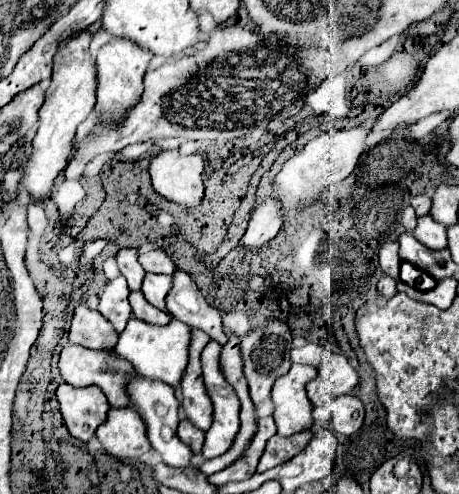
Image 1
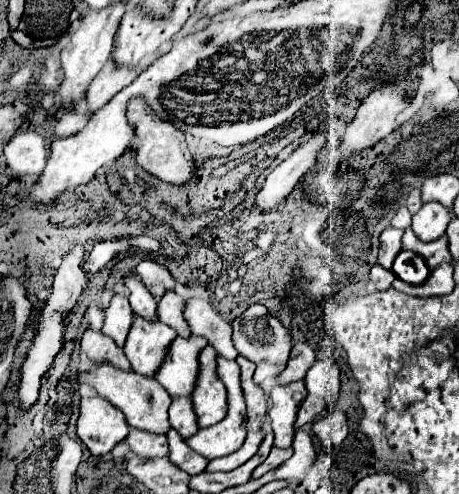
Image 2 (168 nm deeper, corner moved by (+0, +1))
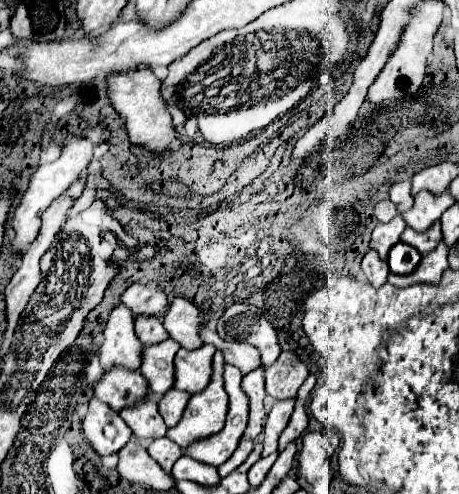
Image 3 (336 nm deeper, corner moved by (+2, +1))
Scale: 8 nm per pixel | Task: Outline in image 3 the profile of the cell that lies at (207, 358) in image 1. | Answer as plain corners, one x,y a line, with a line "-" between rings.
225,365
225,391
229,395
229,413
225,427
219,433
205,437
203,441
195,441
195,445
189,445
185,449
185,455
215,467
225,463
233,455
247,427
249,399
241,391
241,373
233,365

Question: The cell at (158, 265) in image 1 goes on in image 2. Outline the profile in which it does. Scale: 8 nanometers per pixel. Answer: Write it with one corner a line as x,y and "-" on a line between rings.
141,261
135,267
135,273
155,299
161,299
167,291
175,289
175,279
171,277
171,273
155,261

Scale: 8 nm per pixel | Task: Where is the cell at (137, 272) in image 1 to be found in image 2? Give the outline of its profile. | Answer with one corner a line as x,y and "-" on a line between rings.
137,275
127,277
125,283
131,289
129,303
131,303
131,309
135,311
135,315
139,315
147,321
157,321
157,301
153,297
149,297
149,291
145,289
145,285
141,285
141,281
137,281

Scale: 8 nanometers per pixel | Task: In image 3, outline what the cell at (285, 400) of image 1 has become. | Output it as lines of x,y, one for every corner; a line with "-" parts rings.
287,399
287,401
275,401
269,415
267,415
267,423
265,423
265,449
263,449
263,457
277,453
277,439
281,435
281,431
285,429
291,413
293,413
293,405
295,399

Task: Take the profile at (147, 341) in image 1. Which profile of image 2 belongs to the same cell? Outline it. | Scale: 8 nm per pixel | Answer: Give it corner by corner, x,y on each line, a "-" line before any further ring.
177,337
169,347
169,357
157,371
157,381
171,397
191,395
199,375
199,355
207,347
203,337

